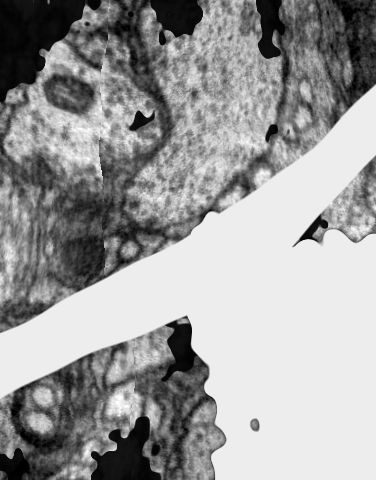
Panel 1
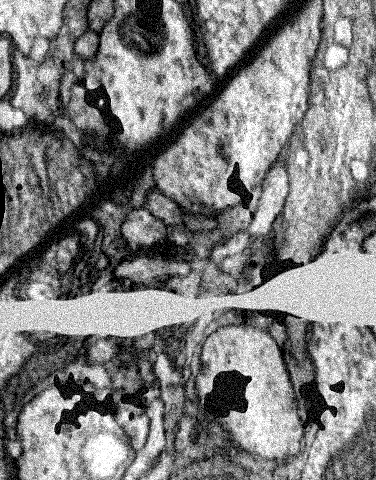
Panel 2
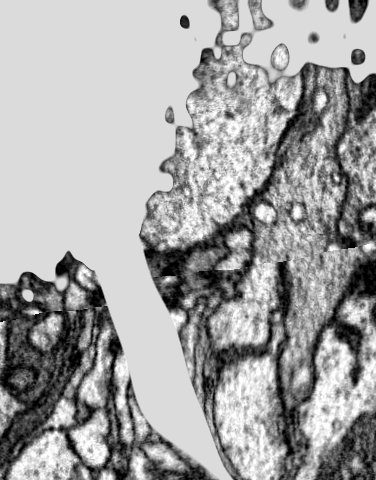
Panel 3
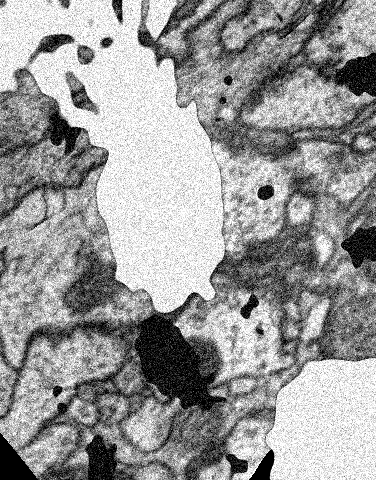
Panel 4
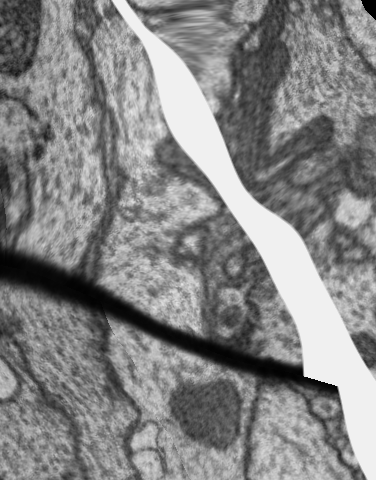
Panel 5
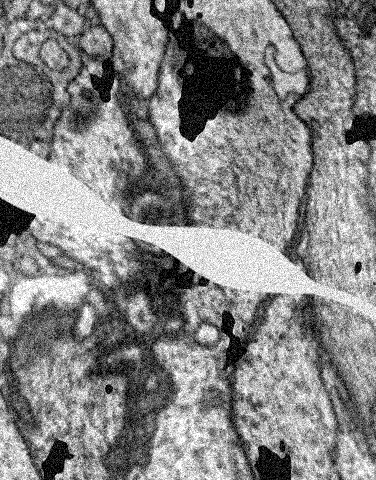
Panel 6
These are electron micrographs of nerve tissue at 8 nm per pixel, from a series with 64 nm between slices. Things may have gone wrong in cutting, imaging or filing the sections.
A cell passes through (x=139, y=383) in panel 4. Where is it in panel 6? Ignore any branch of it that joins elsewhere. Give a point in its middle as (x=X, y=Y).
(x=96, y=41)

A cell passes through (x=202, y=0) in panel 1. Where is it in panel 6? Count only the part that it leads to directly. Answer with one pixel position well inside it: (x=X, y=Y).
(x=253, y=155)

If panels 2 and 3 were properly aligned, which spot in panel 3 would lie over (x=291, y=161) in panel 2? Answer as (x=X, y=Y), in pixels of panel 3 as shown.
(x=252, y=213)

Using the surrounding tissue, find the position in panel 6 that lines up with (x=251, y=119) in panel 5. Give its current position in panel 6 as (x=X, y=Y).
(x=137, y=404)

